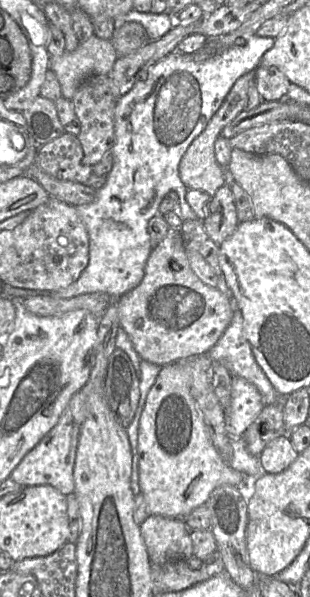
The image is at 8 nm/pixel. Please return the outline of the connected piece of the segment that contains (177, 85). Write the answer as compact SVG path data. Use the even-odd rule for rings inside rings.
M253 35L244 45L222 48L218 36L207 37L197 53L184 54L176 50L157 61L135 82L130 91L118 99L114 112L115 141L111 149L113 167L106 176L104 186L97 190L95 200L75 207L88 232L89 262L74 283L53 294L56 298L69 299L88 293L103 293L115 300L137 287L143 279L145 265L152 251L148 223L158 214L162 199L170 191L177 193L180 219L198 219L186 200L188 188L179 175L181 158L192 141L205 129L234 83L241 76L255 70L274 43L272 37Z

